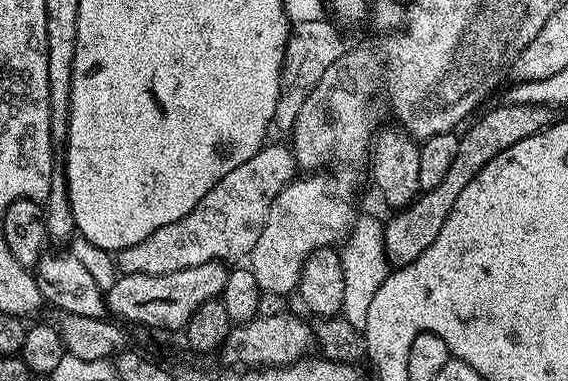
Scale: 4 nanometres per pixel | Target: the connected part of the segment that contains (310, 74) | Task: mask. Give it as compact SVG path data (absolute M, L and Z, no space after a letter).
M328 17L319 20L303 20L290 29L287 48L285 49L285 63L281 69L281 95L275 104L275 116L272 125L285 132L292 131L295 120L299 116L299 108L303 108L303 100L311 96L311 92L323 80L323 72L335 64L347 46L341 43L341 34L337 31L338 23L329 22Z

